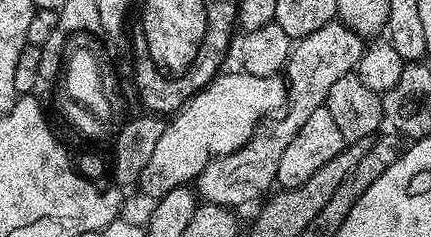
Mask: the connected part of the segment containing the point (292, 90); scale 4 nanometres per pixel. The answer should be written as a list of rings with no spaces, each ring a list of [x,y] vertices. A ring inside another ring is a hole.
[[[340,21],[324,25],[316,29],[316,33],[308,33],[308,37],[297,40],[284,68],[287,82],[284,110],[277,117],[259,123],[254,136],[240,149],[236,149],[236,153],[211,159],[208,165],[204,165],[196,180],[199,200],[231,209],[239,209],[245,203],[257,204],[275,186],[280,160],[289,143],[296,138],[296,133],[300,133],[304,121],[308,121],[316,109],[326,106],[328,89],[332,89],[340,77],[351,74],[357,68],[363,50],[363,36],[357,35],[351,27],[345,27]]]

